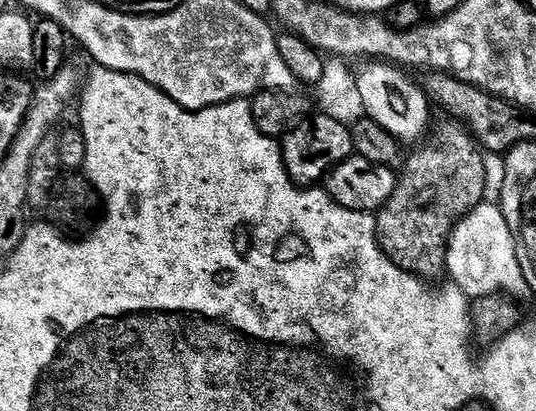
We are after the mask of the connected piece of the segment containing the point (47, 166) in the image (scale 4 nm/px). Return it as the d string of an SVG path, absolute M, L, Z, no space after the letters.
M54 138L42 140L32 158L28 178L28 208L33 215L34 212L38 215L37 219L41 223L49 224L55 232L70 238L93 233L100 223L98 192L83 173L81 176L62 165L62 156L58 153L58 144Z

